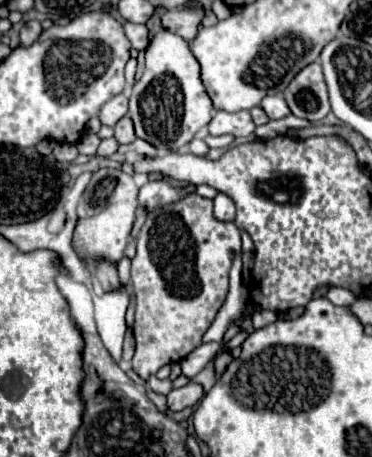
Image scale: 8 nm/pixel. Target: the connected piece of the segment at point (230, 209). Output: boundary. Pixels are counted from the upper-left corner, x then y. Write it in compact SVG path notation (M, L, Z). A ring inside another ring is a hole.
M216 194L214 198L214 216L218 220L234 220L236 216L236 206L232 202L232 198L228 198L226 194Z

